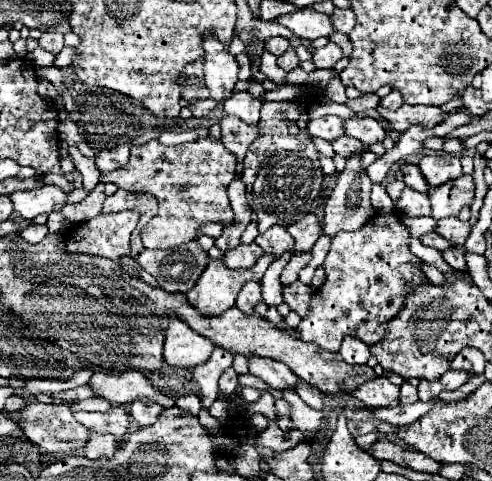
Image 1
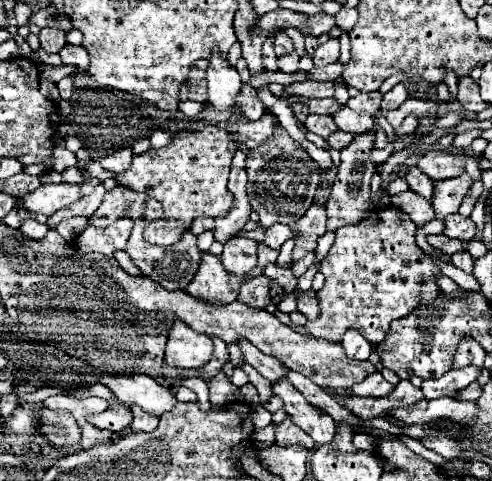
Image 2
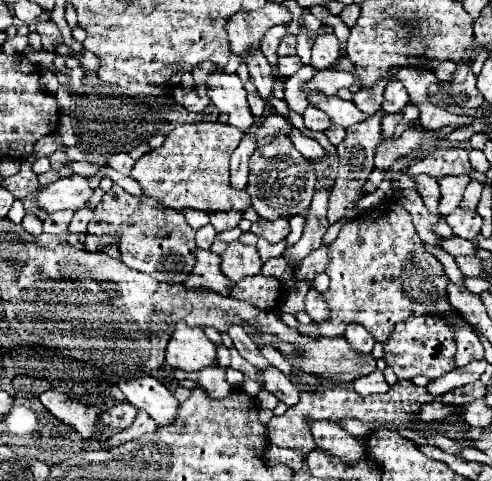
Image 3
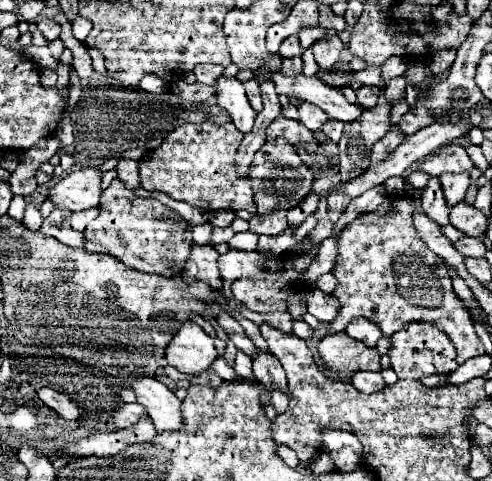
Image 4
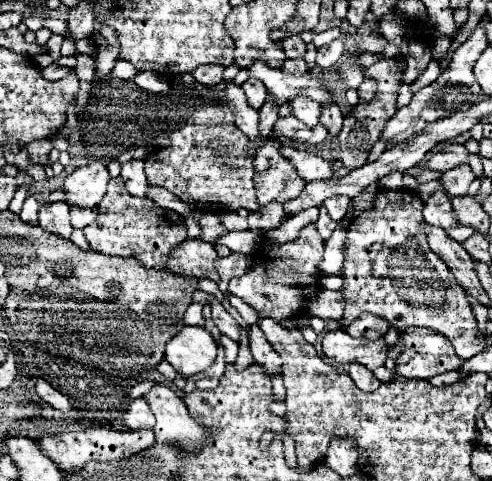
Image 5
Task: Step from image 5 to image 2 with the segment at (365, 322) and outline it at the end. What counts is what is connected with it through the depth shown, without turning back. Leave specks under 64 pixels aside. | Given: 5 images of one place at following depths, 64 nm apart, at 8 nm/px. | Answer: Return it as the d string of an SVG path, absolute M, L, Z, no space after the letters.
M354 328L344 334L342 348L344 348L344 354L350 360L368 360L370 352L372 352L372 344L360 332L356 332Z

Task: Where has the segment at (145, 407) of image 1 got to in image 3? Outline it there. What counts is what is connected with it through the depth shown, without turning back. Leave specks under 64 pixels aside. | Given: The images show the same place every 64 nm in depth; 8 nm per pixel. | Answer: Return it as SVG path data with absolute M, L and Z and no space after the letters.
M138 410L138 416L136 416L134 424L128 426L126 430L122 430L120 434L112 436L112 438L106 442L106 446L108 446L108 448L114 448L114 446L118 446L118 444L122 444L122 442L126 442L126 440L132 440L132 438L136 438L136 436L148 434L148 432L152 432L152 430L156 430L156 428L158 428L158 424L156 424L144 410Z

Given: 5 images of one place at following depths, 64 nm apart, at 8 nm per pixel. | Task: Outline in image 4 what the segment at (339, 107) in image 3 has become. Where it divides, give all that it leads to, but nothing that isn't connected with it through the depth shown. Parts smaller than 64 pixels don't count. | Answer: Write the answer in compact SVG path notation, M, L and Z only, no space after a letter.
M274 72L272 82L274 82L278 94L298 96L298 98L310 102L310 104L316 104L332 120L352 122L352 120L360 118L362 110L356 104L350 104L340 90L322 84L316 76L310 76L310 78L304 76L304 74L284 76L280 72Z

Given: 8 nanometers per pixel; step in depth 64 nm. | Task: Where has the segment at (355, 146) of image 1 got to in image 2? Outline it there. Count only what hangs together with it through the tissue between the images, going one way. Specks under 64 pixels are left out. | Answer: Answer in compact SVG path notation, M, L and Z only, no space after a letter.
M342 130L334 132L334 134L328 138L328 144L330 144L332 148L336 148L336 150L342 150L342 148L346 148L350 142L352 142L352 134L348 134L348 132L342 132Z

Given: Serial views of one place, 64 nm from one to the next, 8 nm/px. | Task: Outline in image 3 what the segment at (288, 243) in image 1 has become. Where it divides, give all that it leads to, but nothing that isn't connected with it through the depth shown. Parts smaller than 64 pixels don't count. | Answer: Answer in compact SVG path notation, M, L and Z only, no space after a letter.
M278 218L274 222L266 222L266 220L258 220L252 224L250 228L256 236L262 236L264 240L268 240L270 244L276 244L280 240L284 240L290 234L290 224L286 218Z

